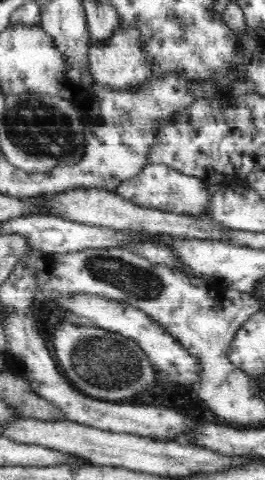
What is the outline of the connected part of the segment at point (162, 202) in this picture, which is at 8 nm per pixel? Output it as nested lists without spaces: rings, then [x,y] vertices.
[[[163,163],[146,164],[146,168],[140,171],[138,176],[124,181],[115,193],[130,203],[177,214],[193,213],[193,215],[206,216],[208,203],[210,203],[210,194],[203,181],[176,172]]]

